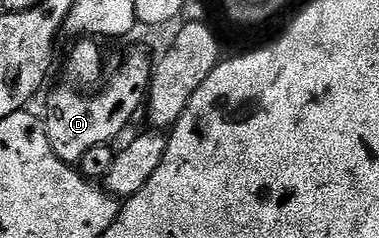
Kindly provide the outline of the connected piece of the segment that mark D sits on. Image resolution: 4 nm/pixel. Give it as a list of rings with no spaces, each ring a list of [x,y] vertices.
[[[131,51],[124,57],[123,64],[116,69],[115,76],[106,80],[107,91],[100,95],[80,93],[70,86],[57,88],[47,99],[47,115],[45,114],[49,145],[53,145],[53,153],[57,153],[61,161],[78,165],[81,157],[89,153],[89,149],[102,143],[114,144],[114,139],[130,125],[131,118],[138,111],[140,114],[149,95],[152,70],[153,59],[143,51]]]

